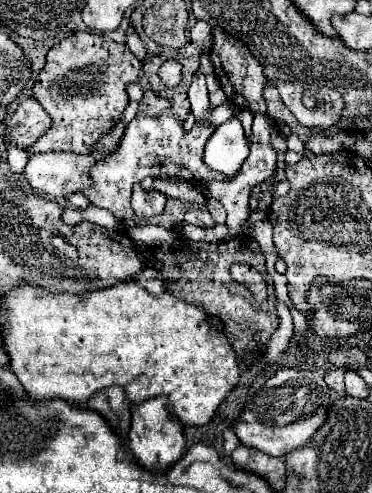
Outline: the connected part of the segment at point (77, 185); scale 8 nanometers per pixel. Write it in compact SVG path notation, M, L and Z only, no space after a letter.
M118 122L116 128L112 128L112 132L108 132L108 136L104 136L104 140L100 140L96 152L90 152L88 156L80 156L74 152L50 152L50 154L34 154L28 158L28 164L22 172L24 180L42 194L52 194L56 198L66 198L74 192L82 192L88 188L88 170L92 164L96 164L98 160L102 160L106 154L114 152L114 146L118 146L120 138L124 134L124 124Z

